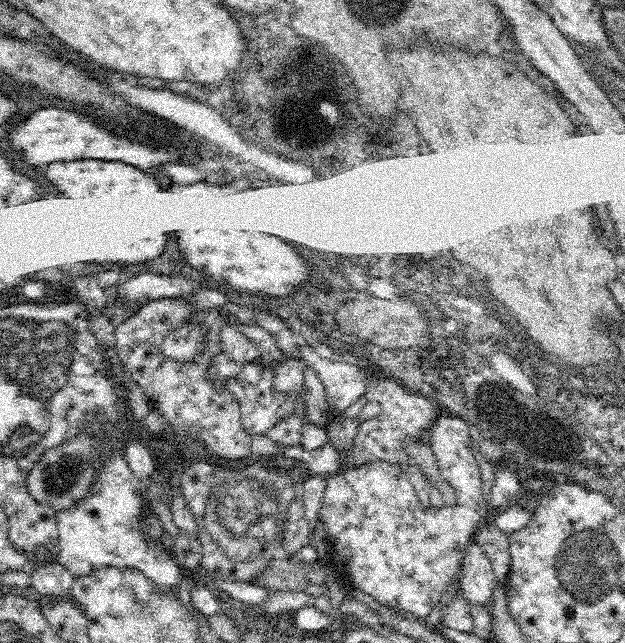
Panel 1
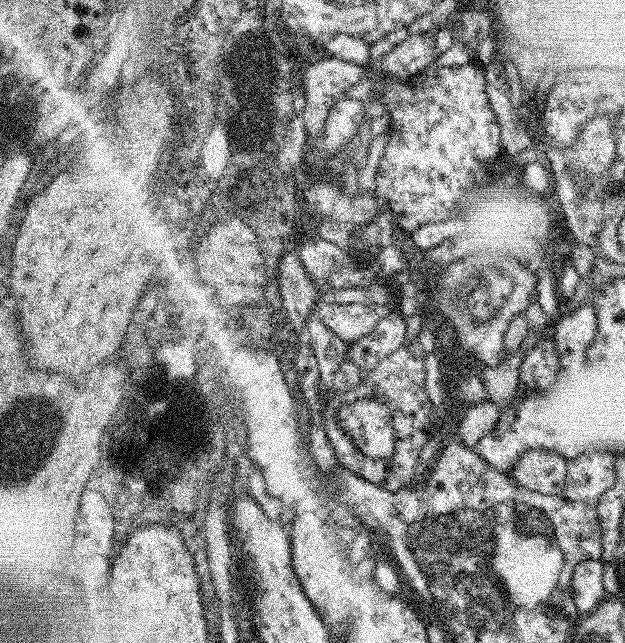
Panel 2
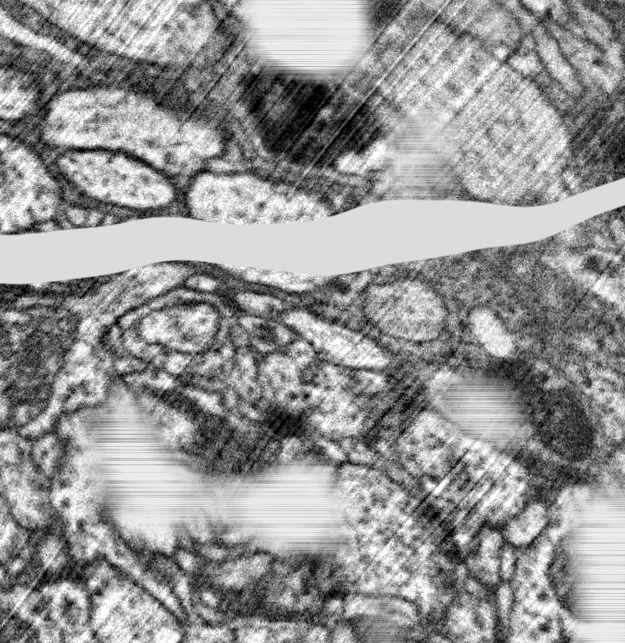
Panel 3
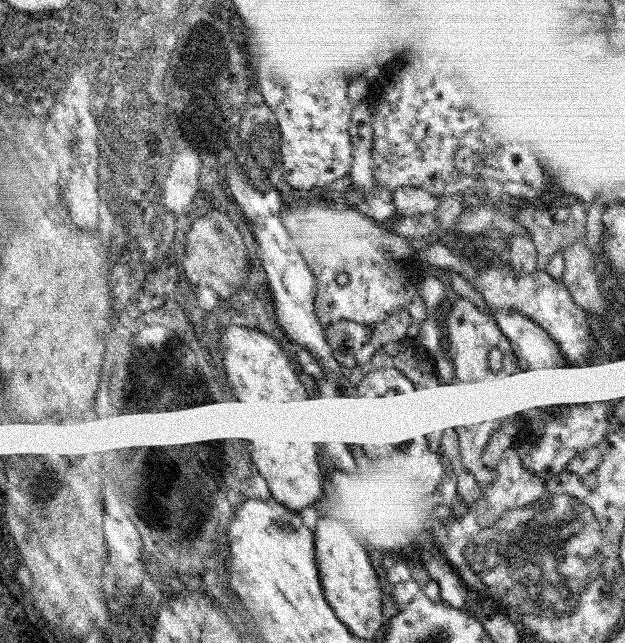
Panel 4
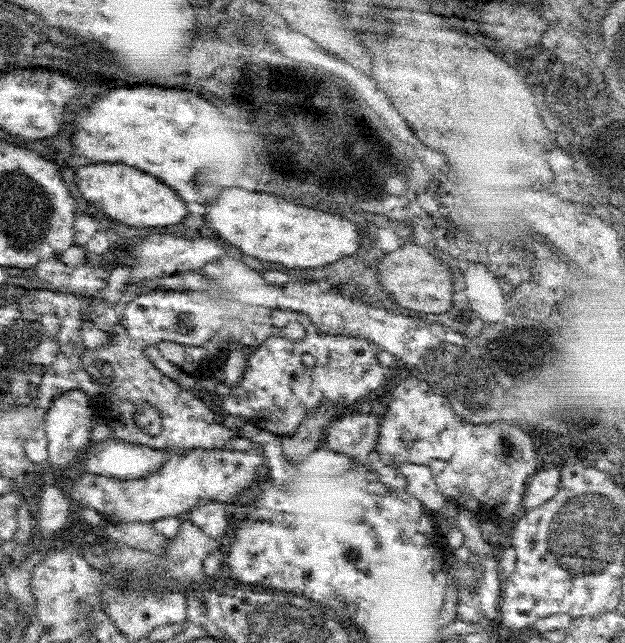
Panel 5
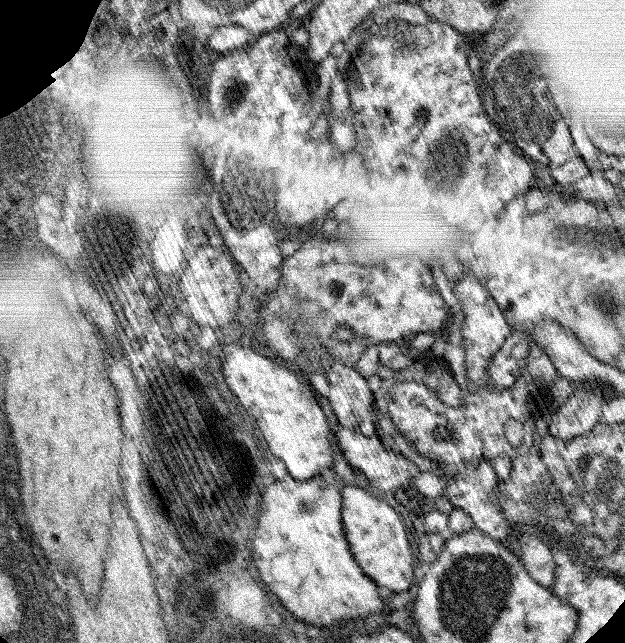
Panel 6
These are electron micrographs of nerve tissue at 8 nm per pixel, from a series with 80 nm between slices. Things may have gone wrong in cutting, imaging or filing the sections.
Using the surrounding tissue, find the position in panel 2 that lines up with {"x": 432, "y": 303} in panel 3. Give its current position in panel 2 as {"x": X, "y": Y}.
{"x": 206, "y": 236}

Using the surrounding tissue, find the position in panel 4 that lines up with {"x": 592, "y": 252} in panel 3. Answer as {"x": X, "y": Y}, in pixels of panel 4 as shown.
{"x": 64, "y": 150}

